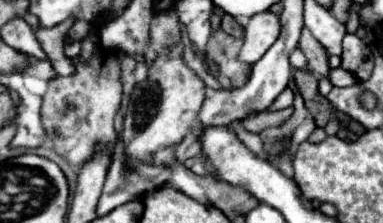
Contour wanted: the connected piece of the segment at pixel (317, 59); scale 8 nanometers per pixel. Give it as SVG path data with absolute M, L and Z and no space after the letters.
M306 27L302 29L300 49L302 49L302 53L304 53L306 59L308 59L310 71L312 71L316 77L328 77L328 73L330 73L330 65L328 65L330 53L316 41L316 37L314 37Z

